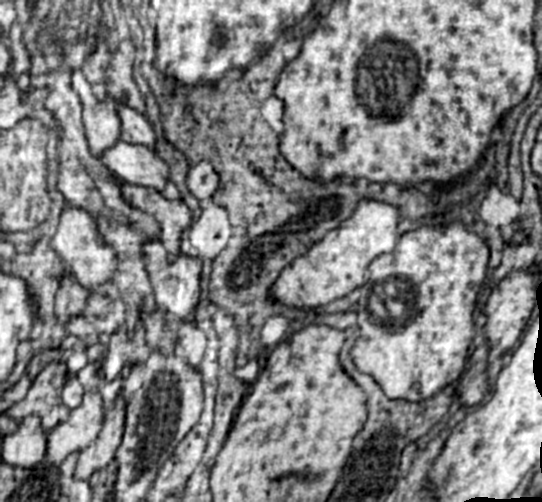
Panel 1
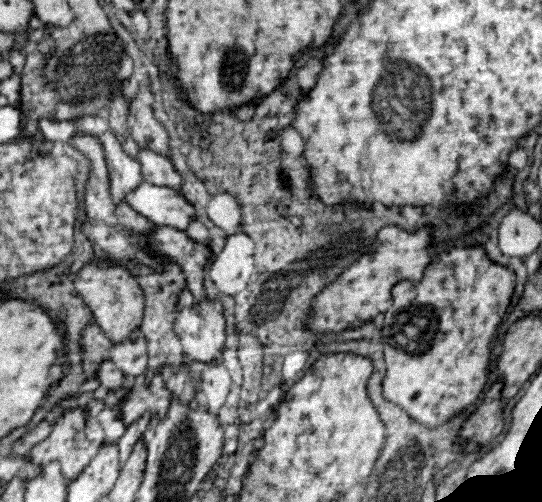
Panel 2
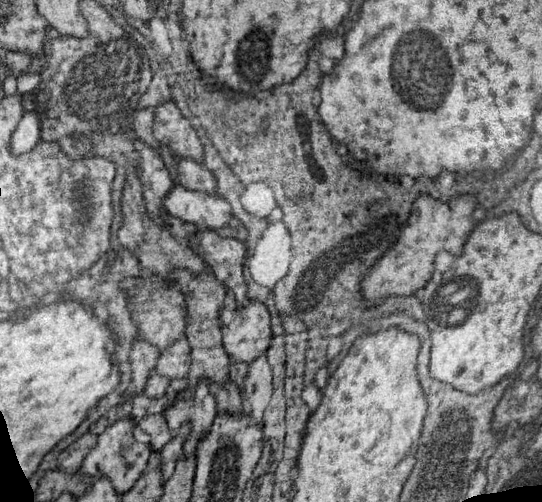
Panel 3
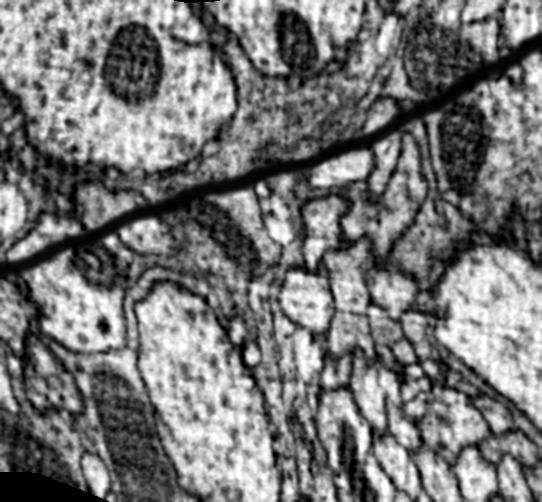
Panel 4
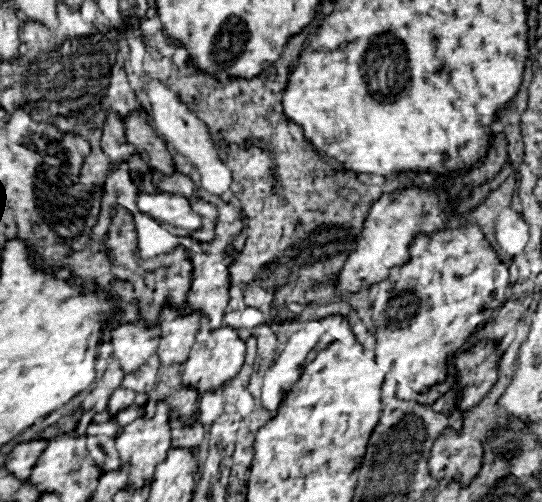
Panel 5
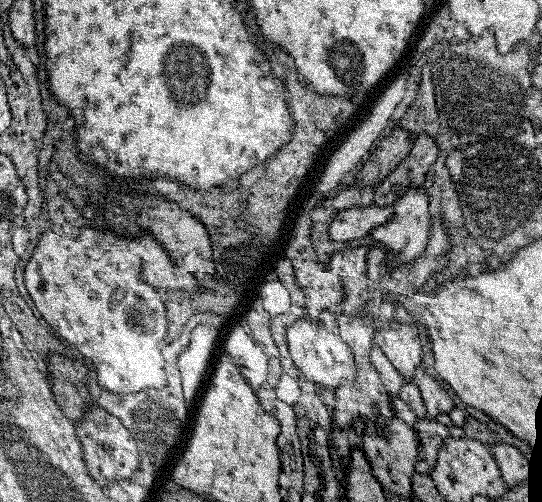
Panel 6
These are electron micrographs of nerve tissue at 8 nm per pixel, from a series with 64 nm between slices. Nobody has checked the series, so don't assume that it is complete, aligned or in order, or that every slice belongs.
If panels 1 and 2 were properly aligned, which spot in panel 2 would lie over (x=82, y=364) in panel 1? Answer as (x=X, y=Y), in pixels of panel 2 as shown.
(x=106, y=404)

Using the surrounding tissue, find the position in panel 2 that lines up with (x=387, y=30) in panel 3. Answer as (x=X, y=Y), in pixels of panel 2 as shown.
(x=370, y=48)

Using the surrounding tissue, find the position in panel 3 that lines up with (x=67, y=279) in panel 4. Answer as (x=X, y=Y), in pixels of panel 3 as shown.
(x=484, y=310)

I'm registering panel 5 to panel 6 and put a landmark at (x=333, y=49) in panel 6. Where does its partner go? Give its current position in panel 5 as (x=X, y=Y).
(x=247, y=23)

